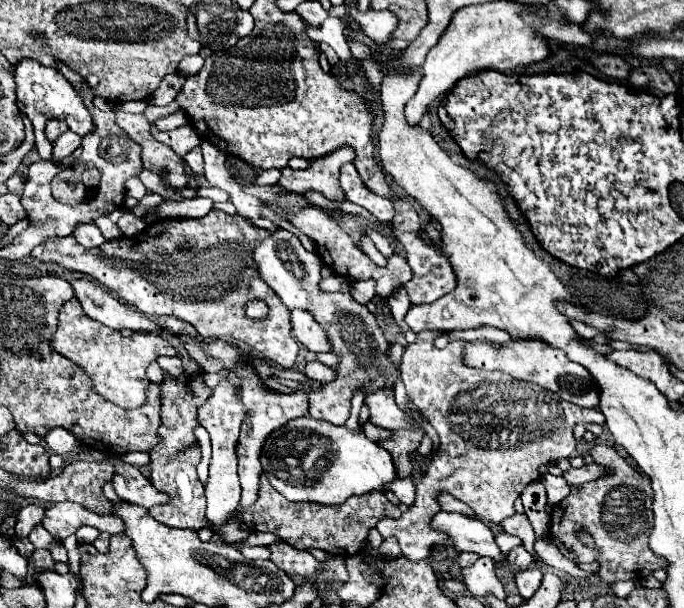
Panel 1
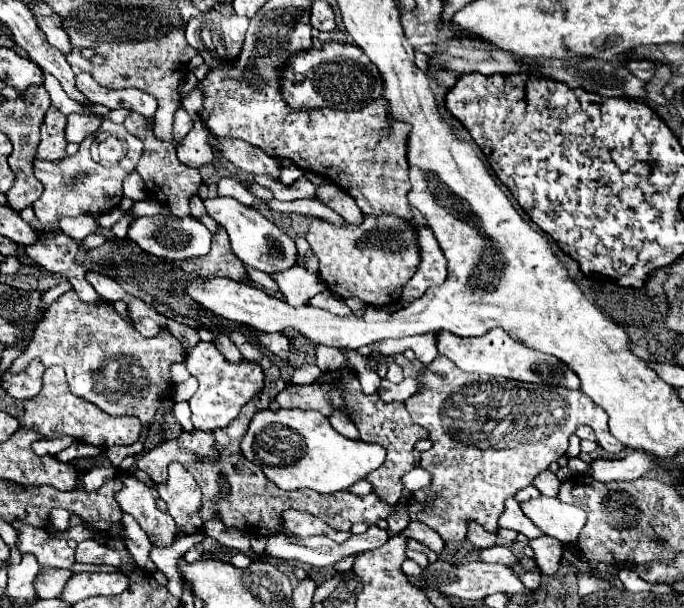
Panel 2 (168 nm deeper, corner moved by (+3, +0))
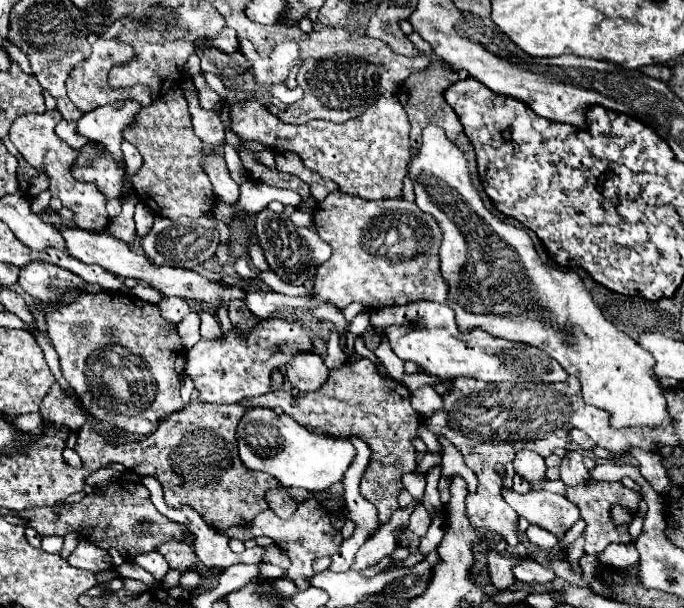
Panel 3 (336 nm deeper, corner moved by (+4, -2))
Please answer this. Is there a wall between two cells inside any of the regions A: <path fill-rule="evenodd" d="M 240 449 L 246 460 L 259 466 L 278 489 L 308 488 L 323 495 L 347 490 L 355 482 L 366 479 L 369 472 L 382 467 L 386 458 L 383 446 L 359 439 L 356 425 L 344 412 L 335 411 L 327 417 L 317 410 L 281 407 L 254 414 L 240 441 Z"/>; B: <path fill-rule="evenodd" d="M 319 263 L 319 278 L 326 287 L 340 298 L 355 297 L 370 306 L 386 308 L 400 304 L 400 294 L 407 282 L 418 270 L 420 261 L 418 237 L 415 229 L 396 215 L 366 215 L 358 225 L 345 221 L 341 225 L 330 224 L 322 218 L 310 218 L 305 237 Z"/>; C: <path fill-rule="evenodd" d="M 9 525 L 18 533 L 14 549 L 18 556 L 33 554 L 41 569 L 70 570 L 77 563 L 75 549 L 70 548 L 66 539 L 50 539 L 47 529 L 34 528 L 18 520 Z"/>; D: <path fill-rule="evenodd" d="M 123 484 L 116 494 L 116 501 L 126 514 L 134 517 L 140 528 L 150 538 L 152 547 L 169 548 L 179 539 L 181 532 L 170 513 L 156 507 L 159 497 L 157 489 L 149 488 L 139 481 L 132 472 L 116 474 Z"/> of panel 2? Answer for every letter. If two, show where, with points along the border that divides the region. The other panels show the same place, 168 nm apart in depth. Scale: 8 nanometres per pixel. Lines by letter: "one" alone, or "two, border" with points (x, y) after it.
A: two, border (329, 417), (329, 423), (340, 433), (347, 437), (358, 439)
B: one
C: one
D: one

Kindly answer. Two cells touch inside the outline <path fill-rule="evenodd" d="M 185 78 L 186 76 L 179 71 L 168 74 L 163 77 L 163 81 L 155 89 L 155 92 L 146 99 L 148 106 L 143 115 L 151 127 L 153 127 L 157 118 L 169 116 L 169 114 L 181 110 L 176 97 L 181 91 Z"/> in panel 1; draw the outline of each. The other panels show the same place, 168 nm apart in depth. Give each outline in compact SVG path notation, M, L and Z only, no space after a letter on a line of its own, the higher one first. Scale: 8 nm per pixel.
M175 71L163 77L163 81L159 87L155 89L155 92L153 92L148 99L146 99L147 103L155 104L159 107L167 106L176 100L185 78L186 76L179 71Z
M174 100L167 106L162 107L156 106L155 104L148 104L143 115L150 126L153 127L157 118L160 118L161 116L169 116L169 114L173 114L173 112L176 112L177 110L181 109L179 104L177 104L177 101Z

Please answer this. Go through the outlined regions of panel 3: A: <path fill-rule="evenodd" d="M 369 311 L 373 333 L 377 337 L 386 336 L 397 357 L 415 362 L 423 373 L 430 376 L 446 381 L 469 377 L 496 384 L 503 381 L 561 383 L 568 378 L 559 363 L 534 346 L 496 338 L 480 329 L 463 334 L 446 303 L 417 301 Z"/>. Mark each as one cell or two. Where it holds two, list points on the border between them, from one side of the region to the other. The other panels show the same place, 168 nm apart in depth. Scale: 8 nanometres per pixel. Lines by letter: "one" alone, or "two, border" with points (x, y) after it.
A: one

